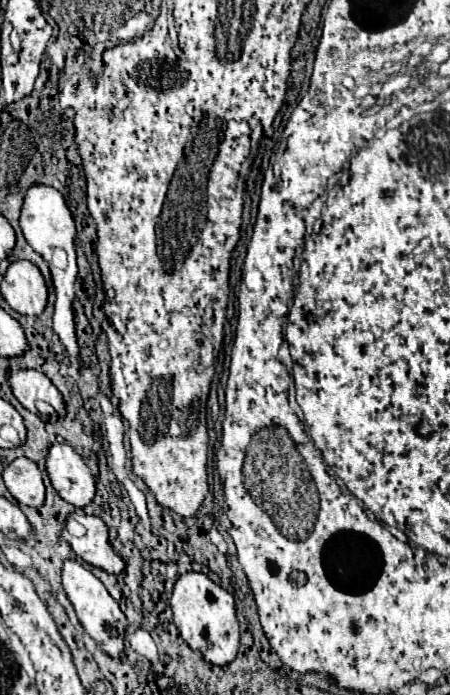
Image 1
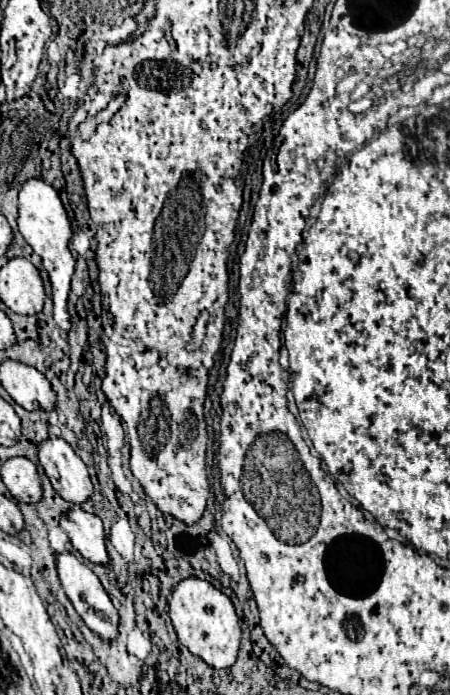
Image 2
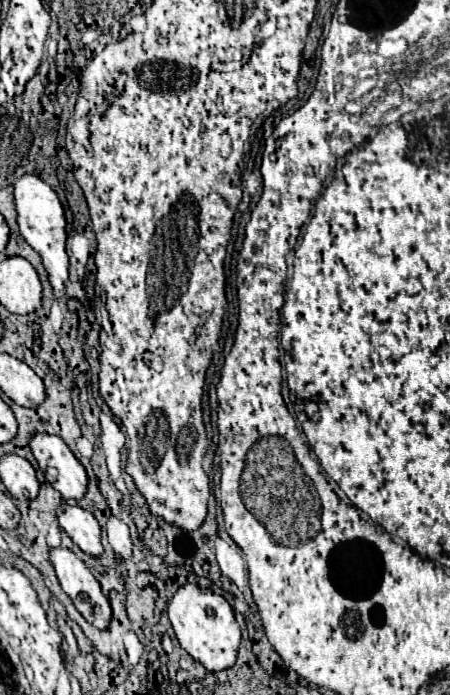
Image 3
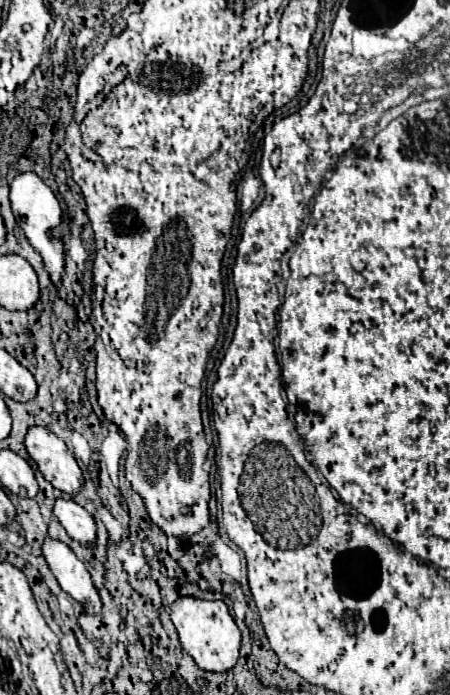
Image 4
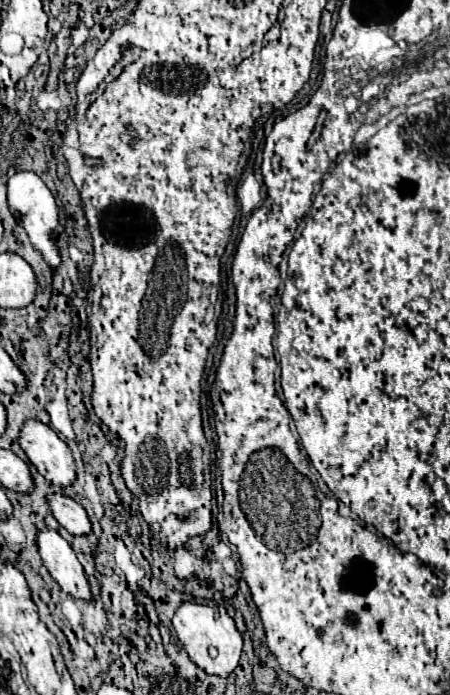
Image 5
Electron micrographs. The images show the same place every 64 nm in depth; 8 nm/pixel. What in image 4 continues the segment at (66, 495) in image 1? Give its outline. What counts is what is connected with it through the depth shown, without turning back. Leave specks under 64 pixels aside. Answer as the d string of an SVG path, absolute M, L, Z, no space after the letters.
M32 426L26 434L26 450L30 458L38 464L44 478L64 494L78 494L84 476L66 444L52 432L42 426Z

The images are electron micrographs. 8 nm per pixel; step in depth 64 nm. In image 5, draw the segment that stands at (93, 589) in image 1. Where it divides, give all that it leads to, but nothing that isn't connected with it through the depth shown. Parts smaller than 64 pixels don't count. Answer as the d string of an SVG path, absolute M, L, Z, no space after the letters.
M38 530L38 552L44 566L66 594L82 600L92 600L90 584L82 564L78 562L70 544L56 530Z

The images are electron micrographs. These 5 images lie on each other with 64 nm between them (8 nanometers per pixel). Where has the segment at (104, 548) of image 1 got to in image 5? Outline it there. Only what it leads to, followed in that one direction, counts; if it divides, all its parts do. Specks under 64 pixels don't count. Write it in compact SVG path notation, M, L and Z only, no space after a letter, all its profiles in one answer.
M52 494L50 508L52 508L52 514L58 520L58 524L62 528L66 528L70 534L84 536L84 534L92 532L92 524L88 520L86 510L72 498L68 498L64 494Z

